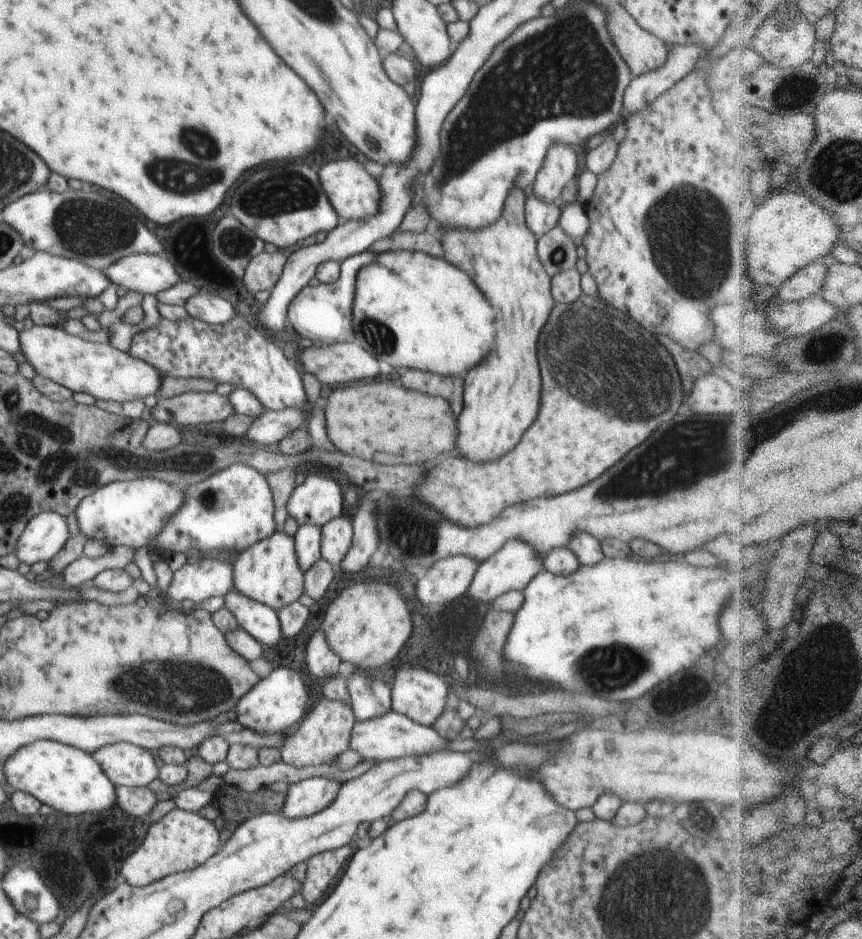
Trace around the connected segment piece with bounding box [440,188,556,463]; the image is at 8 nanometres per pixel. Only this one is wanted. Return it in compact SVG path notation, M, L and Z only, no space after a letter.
M514 188L506 196L506 204L502 208L502 216L490 224L488 228L476 230L464 230L450 228L442 230L442 248L444 258L448 258L450 264L464 270L474 284L478 284L478 290L492 302L496 308L496 348L488 354L486 360L482 360L476 368L468 370L464 380L464 408L458 416L458 442L459 454L466 456L474 462L494 462L502 456L506 456L526 434L528 426L534 422L540 402L540 372L538 372L538 360L536 360L536 340L540 336L542 326L548 322L556 302L552 297L552 277L546 274L542 262L538 257L537 238L530 231L526 223L525 192L520 188Z

